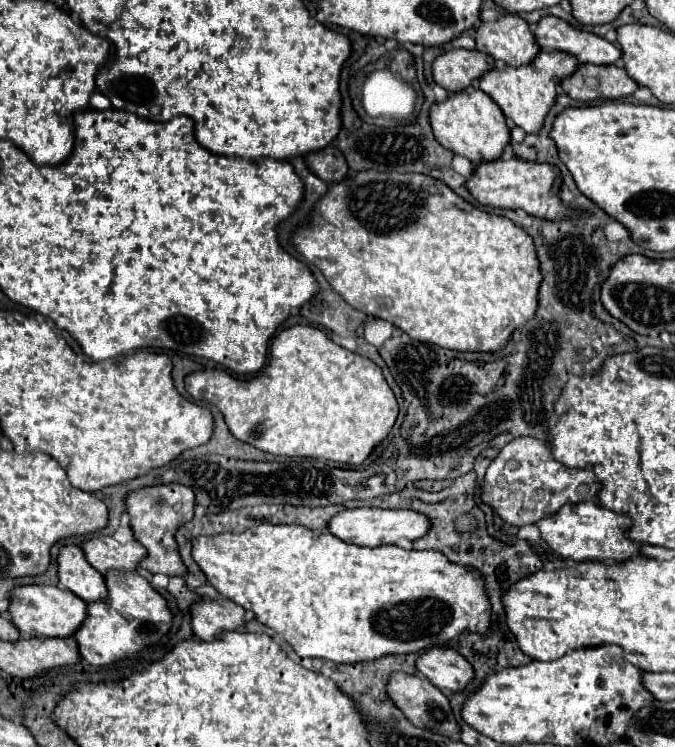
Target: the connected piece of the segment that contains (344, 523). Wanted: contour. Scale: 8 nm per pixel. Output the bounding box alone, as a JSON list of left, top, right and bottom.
[328,507,430,547]

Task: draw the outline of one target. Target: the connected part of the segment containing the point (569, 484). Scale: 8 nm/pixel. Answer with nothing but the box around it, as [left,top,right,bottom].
[480,437,600,527]

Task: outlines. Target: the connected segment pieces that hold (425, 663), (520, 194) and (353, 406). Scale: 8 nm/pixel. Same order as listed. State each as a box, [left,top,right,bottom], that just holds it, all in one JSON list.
[[416,647,474,691],[466,157,578,219],[184,325,398,465]]

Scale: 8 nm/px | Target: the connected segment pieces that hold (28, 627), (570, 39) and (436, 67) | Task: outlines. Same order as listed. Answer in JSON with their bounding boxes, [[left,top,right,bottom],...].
[[8,585,86,639],[534,17,620,65],[432,49,494,93]]

